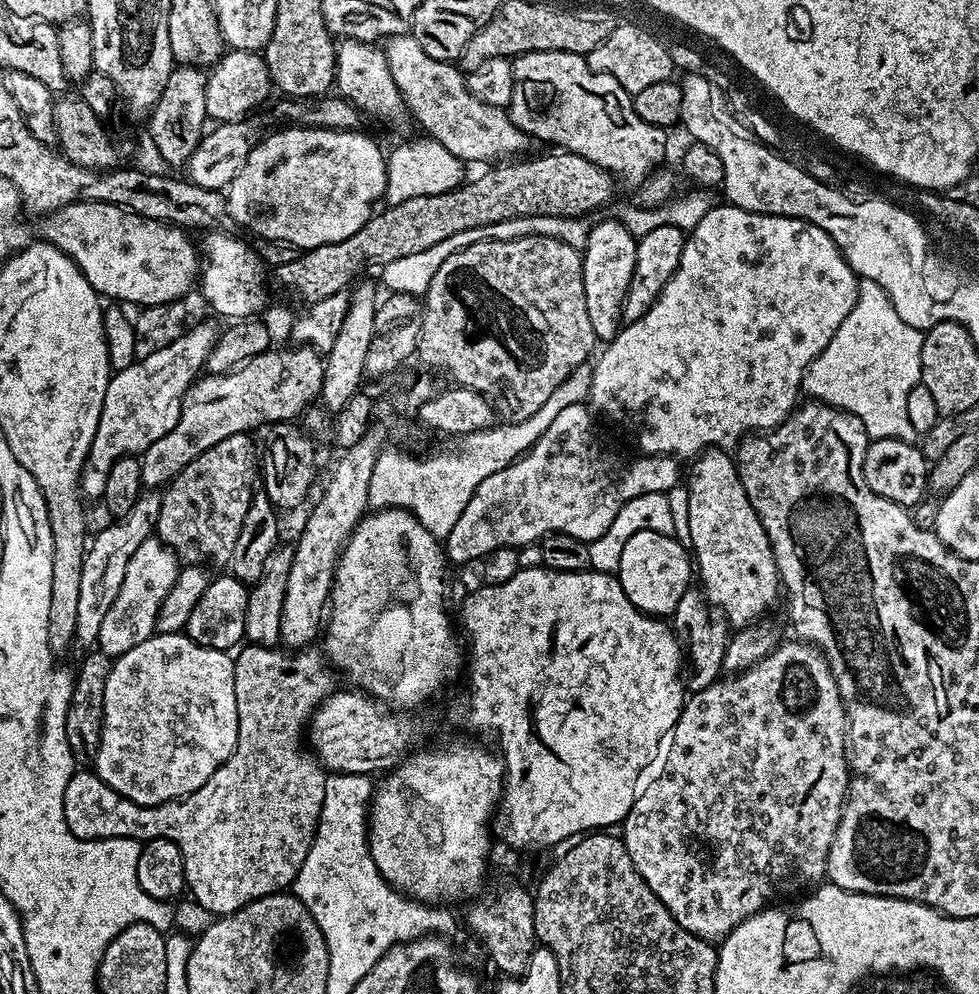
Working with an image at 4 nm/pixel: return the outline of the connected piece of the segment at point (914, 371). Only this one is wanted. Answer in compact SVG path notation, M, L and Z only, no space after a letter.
M860 280L860 293L856 299L854 310L846 314L846 322L838 326L834 338L808 364L808 372L804 375L803 391L808 392L813 401L828 404L831 408L841 408L862 422L864 432L872 440L878 438L898 438L907 444L916 444L918 433L910 422L910 414L906 414L906 398L910 398L910 390L920 383L922 370L922 342L924 332L914 326L906 326L902 318L898 318L898 310L890 302L886 290L878 286L878 282Z

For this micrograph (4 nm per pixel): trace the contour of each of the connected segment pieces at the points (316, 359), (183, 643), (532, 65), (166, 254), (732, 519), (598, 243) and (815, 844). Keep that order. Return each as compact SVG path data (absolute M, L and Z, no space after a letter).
M273 346L233 372L217 376L204 374L190 385L182 402L178 426L174 426L170 434L158 438L154 446L145 448L140 456L144 488L160 490L171 484L182 469L198 458L198 454L210 450L210 446L218 446L222 438L243 432L252 434L263 424L283 424L303 417L320 400L325 357L309 346L289 347L278 349Z
M162 632L112 660L104 691L104 721L94 771L106 786L142 806L189 796L234 754L238 742L235 659L228 652L198 646L184 632Z
M523 52L521 56L515 57L511 61L513 68L513 97L506 107L506 111L512 118L512 122L519 126L523 132L528 133L529 137L540 140L545 140L546 143L552 144L548 146L555 146L557 149L565 152L573 152L582 158L586 158L590 162L594 162L594 166L605 168L612 173L617 181L638 186L644 179L652 175L661 167L660 164L664 160L664 151L668 148L669 133L665 129L658 126L650 126L650 122L642 122L642 118L638 118L638 114L632 105L632 97L628 95L626 90L622 90L622 86L618 86L618 82L614 82L614 78L610 78L610 74L602 74L590 70L587 59L579 52Z
M78 200L74 204L68 204L64 208L57 209L56 212L49 212L47 216L43 217L42 224L44 224L44 232L42 232L43 239L48 243L58 246L58 250L62 250L78 267L82 270L82 274L86 278L86 282L90 282L92 289L101 297L107 298L109 296L112 300L125 300L128 304L138 304L137 306L147 306L160 303L174 303L176 301L183 301L188 291L193 291L194 285L197 283L200 270L202 267L202 256L196 248L192 245L192 240L185 229L167 223L162 220L151 220L145 216L139 216L133 212L127 212L125 208L119 208L116 204L107 204L101 200Z
M707 448L705 452L700 453L691 461L692 477L687 477L686 487L689 492L689 520L690 520L690 538L692 539L691 551L694 553L694 568L698 573L698 584L704 593L705 600L717 613L721 612L723 619L727 621L733 629L739 630L757 623L759 616L764 616L776 604L776 595L781 595L782 585L780 583L780 571L776 565L776 556L772 552L772 543L766 534L766 530L762 526L762 522L758 518L758 514L754 510L754 506L750 506L750 498L746 494L746 490L742 486L742 478L740 477L739 467L731 455L722 448Z
M619 219L616 220L600 220L597 224L593 223L588 231L588 241L586 246L582 250L582 259L584 265L582 266L582 282L586 286L586 314L590 314L590 326L594 326L594 334L597 341L607 342L613 340L615 336L620 333L622 327L622 321L624 315L622 314L622 306L624 305L624 299L626 298L626 290L630 286L630 278L634 274L634 258L636 257L636 242L637 237L630 234L630 230Z
M803 642L796 644L781 643L766 658L757 664L751 664L727 678L721 678L706 686L706 690L691 693L687 697L684 709L675 728L672 729L670 743L664 756L664 769L643 785L637 795L634 806L629 810L622 825L622 839L638 874L654 890L654 894L674 914L674 918L690 934L700 936L709 942L719 942L728 936L746 918L762 911L769 902L776 902L779 896L788 896L791 892L803 893L825 879L828 870L828 855L838 830L840 815L844 809L844 800L848 797L848 716L844 713L844 703L834 682L834 674L821 654L820 649Z

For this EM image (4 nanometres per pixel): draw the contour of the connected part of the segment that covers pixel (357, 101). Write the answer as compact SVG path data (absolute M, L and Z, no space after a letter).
M341 39L339 41L336 49L334 88L365 117L373 116L376 120L396 124L403 116L409 115L398 86L394 86L394 74L390 74L390 64L386 62L383 47L377 46L375 43L365 40Z

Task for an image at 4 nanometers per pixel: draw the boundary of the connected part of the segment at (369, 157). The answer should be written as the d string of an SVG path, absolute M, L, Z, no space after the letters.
M284 126L281 132L276 132L273 136L265 135L260 143L254 146L254 150L250 150L250 154L246 158L244 165L238 174L234 174L234 178L228 183L226 195L228 197L228 209L234 218L236 224L254 235L260 236L261 241L277 240L283 244L293 244L298 250L307 250L309 248L317 248L318 246L326 246L330 242L342 242L346 238L350 238L354 234L358 234L358 230L362 230L362 226L366 226L366 222L374 214L376 203L384 200L384 191L386 190L386 182L388 181L388 161L386 159L385 149L380 149L370 137L364 133L364 130L330 130L329 128L305 128L303 126Z

